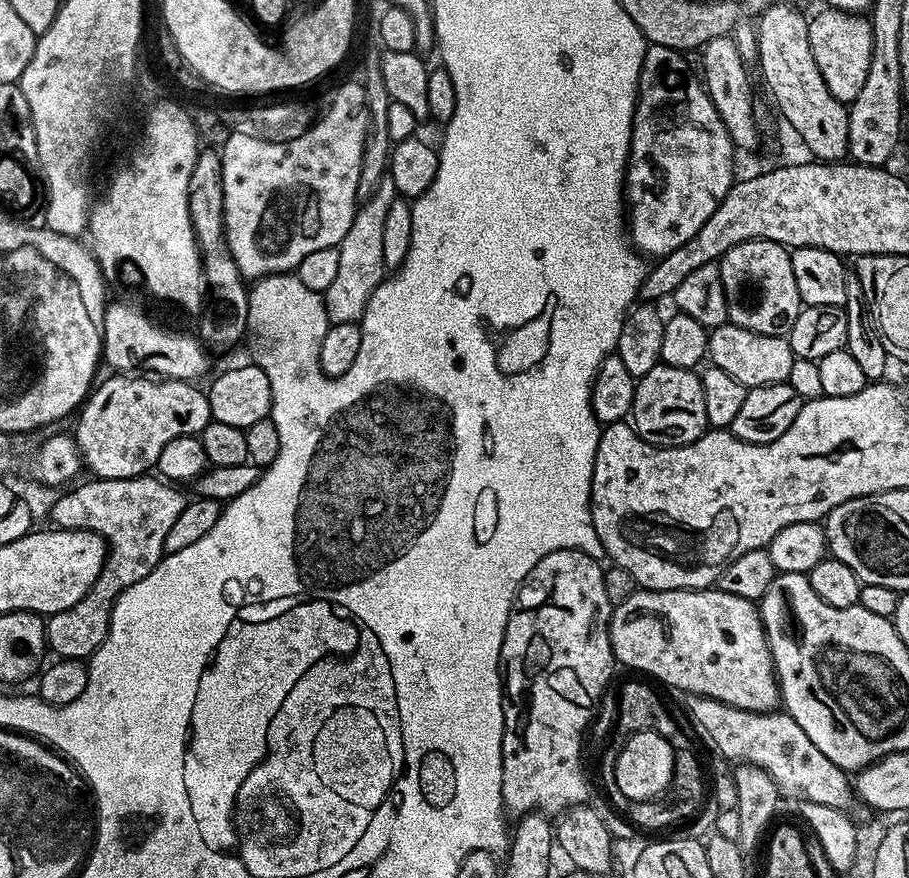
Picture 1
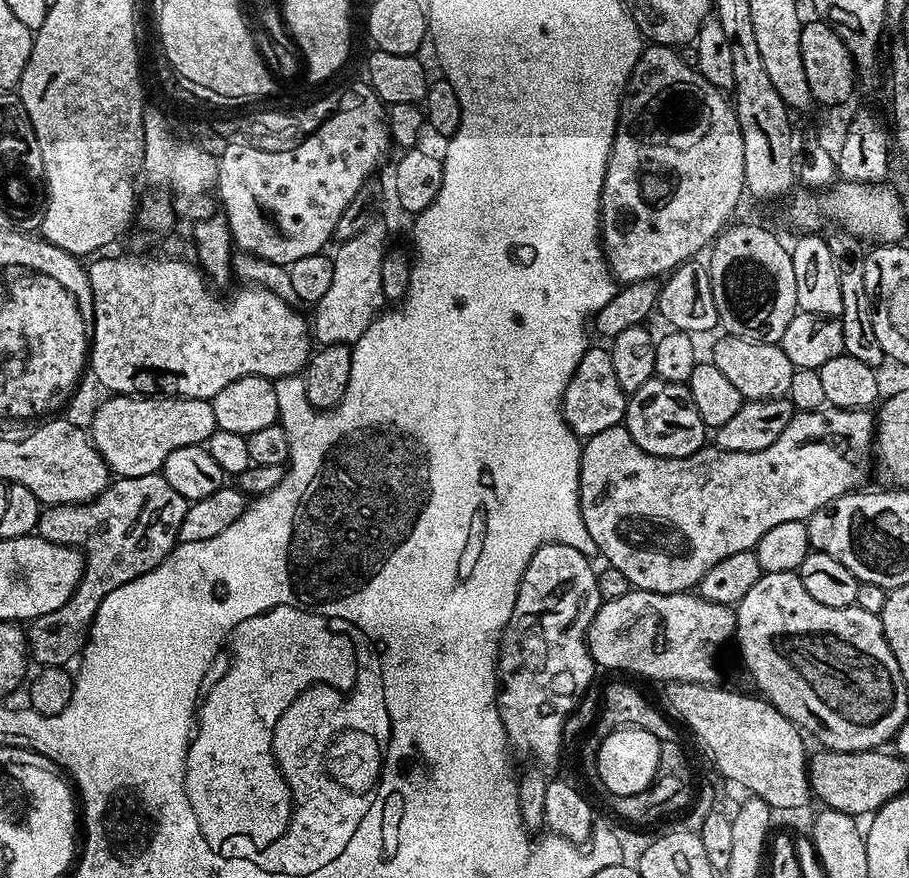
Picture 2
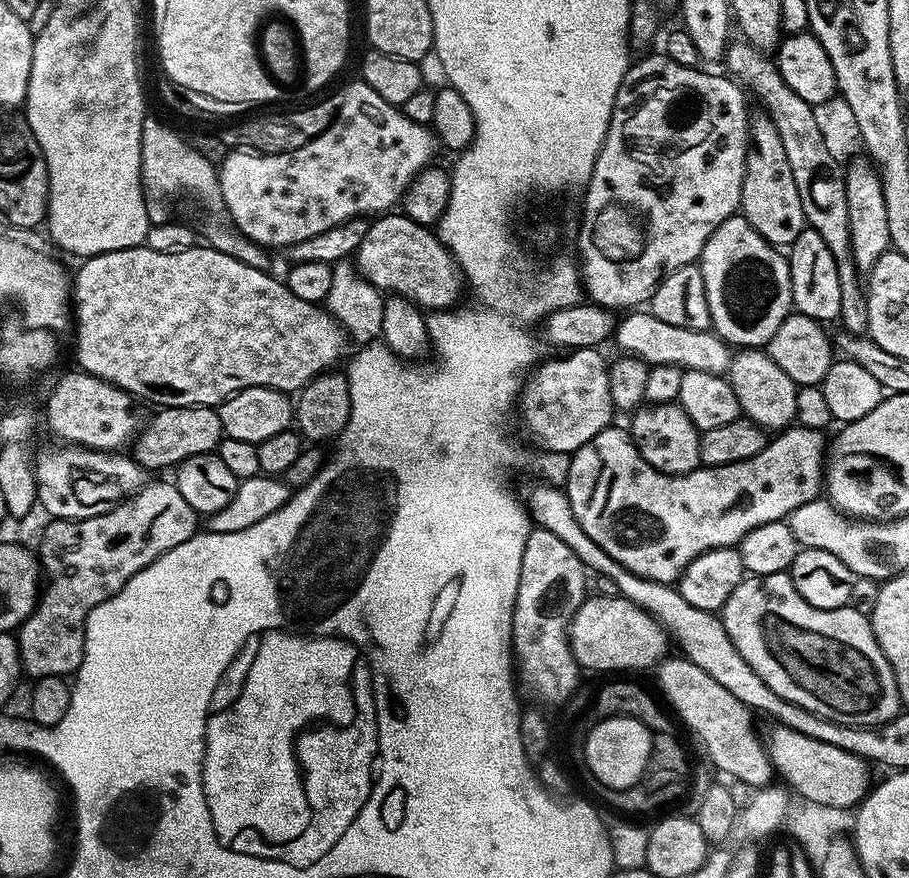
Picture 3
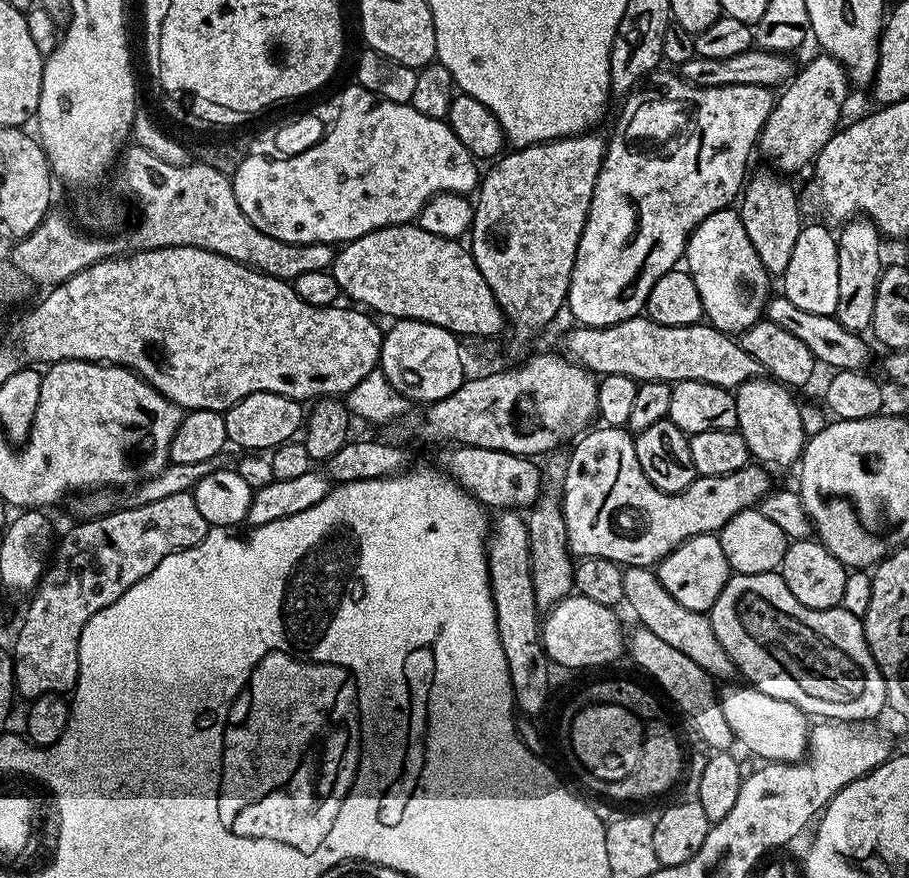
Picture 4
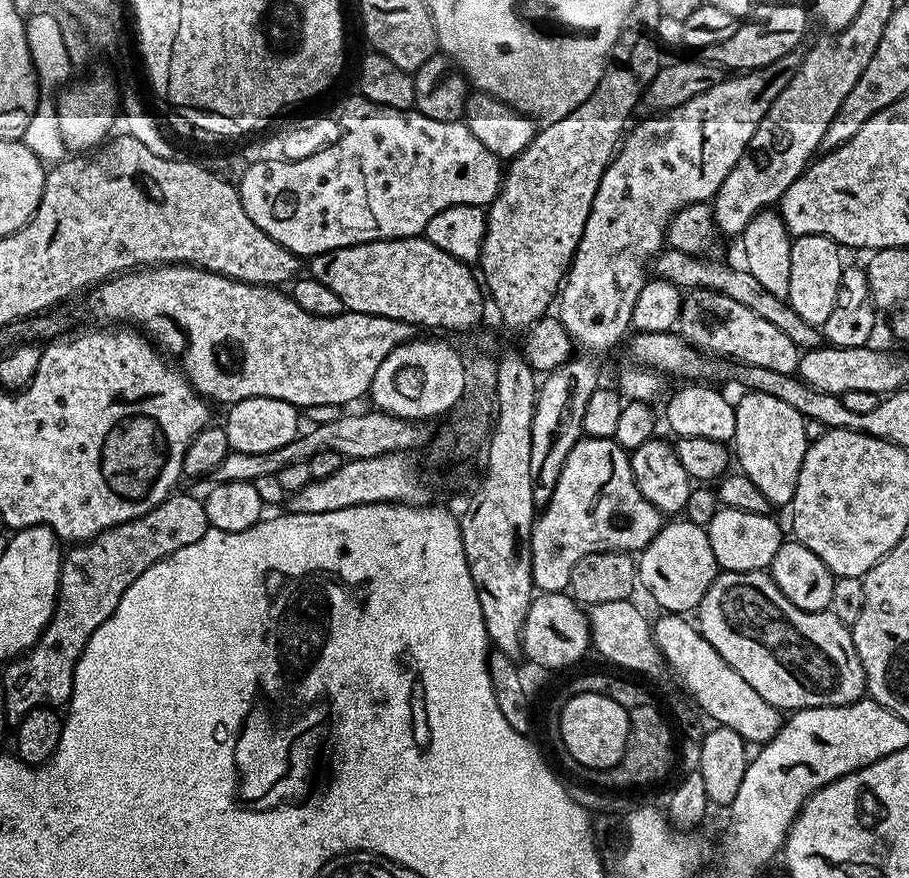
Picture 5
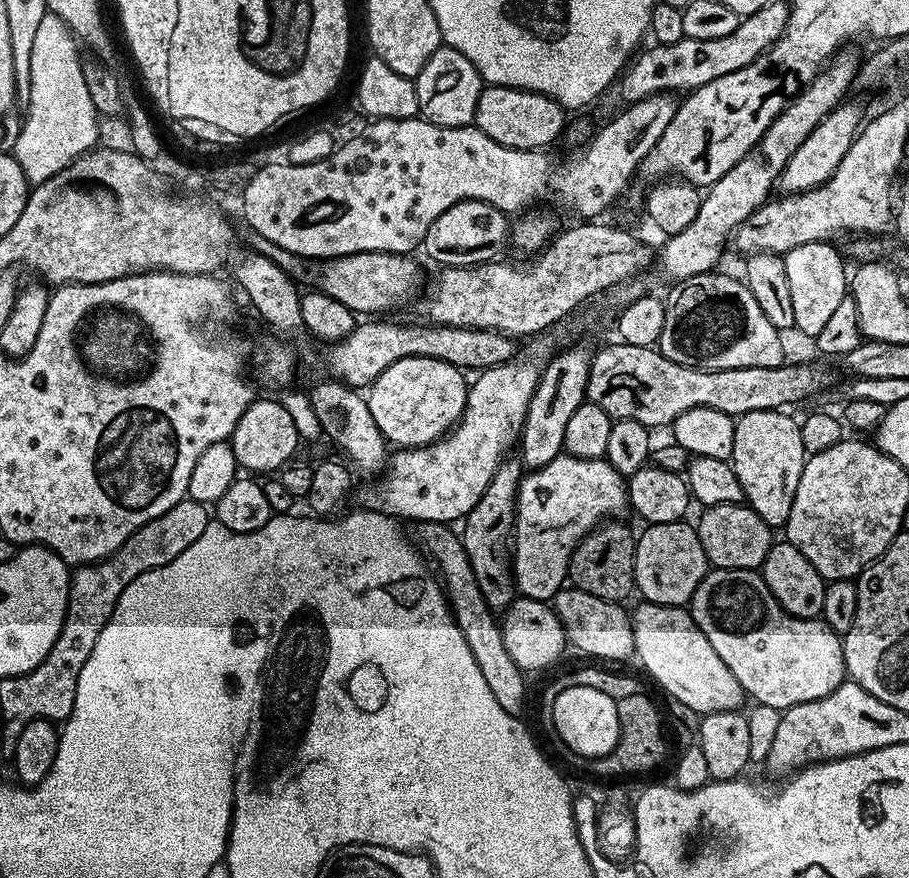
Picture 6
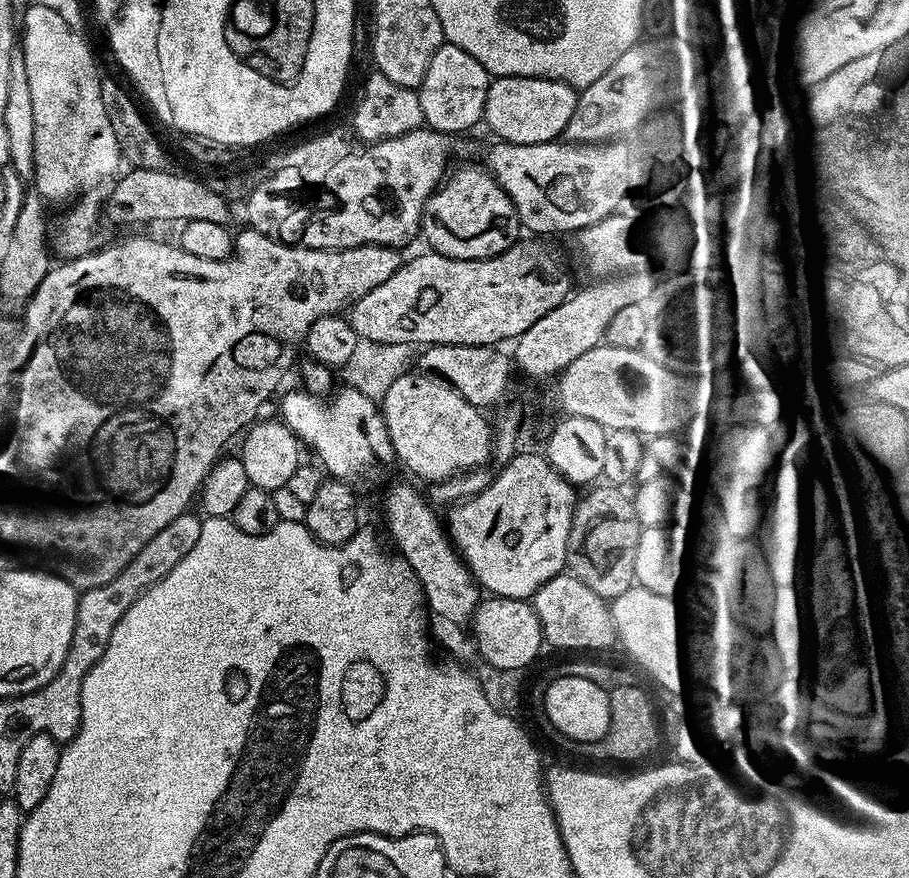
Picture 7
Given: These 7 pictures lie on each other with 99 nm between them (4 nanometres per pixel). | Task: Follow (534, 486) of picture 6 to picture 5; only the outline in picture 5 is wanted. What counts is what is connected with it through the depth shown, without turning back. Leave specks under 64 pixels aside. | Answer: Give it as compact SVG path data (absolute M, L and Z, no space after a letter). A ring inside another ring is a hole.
M581 438L570 450L562 466L562 474L554 486L552 496L543 505L538 519L532 526L532 582L540 592L563 592L570 582L574 562L595 552L639 553L664 527L665 517L638 490L632 473L629 453L615 439Z

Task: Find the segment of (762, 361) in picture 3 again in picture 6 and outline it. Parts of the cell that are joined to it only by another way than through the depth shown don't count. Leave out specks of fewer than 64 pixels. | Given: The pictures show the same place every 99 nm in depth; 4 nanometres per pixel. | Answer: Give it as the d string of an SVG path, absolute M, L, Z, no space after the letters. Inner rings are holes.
M754 410L739 417L734 430L734 450L730 457L734 474L738 474L738 482L742 482L747 507L753 508L758 518L762 518L762 522L766 522L773 530L783 529L788 523L790 506L794 506L794 490L798 490L798 478L802 478L806 459L797 417L788 414L784 410Z

